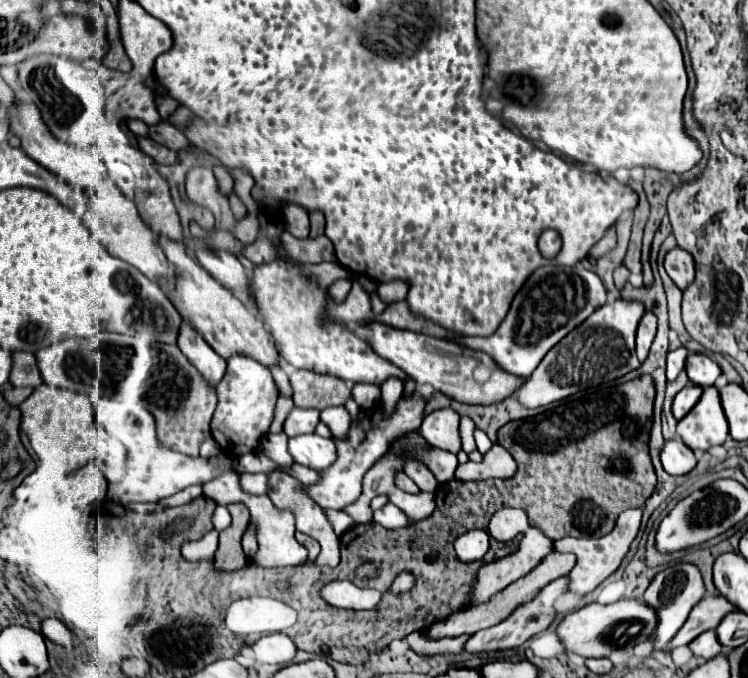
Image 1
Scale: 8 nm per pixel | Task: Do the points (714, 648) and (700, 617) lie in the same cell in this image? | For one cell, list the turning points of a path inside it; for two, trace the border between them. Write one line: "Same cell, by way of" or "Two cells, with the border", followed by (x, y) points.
Two cells, with the border (688, 645), (691, 643), (691, 640), (694, 640), (695, 638), (697, 638), (697, 636), (703, 635), (703, 632), (707, 632), (707, 630), (716, 630)

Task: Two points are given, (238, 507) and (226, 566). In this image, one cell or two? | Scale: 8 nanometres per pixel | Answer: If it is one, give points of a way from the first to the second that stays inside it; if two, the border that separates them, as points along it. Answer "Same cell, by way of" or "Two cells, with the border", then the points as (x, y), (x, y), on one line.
Same cell, by way of (232, 534)

